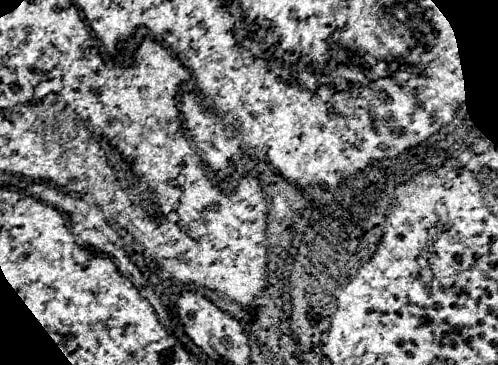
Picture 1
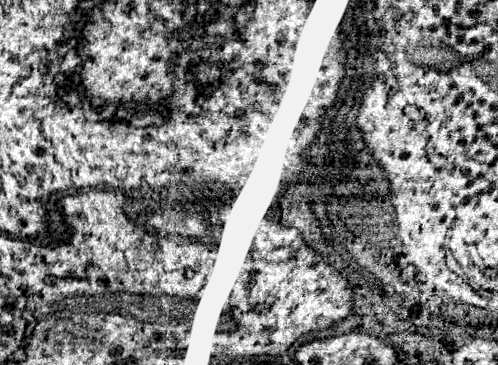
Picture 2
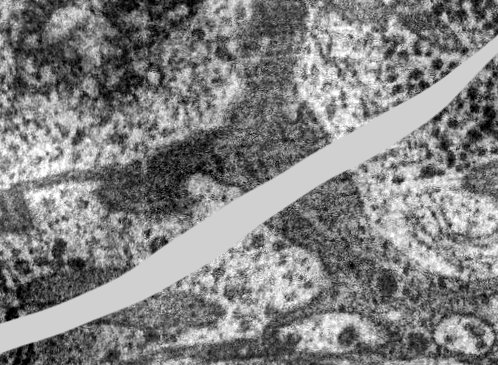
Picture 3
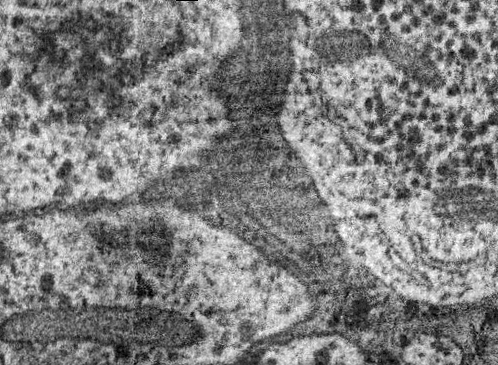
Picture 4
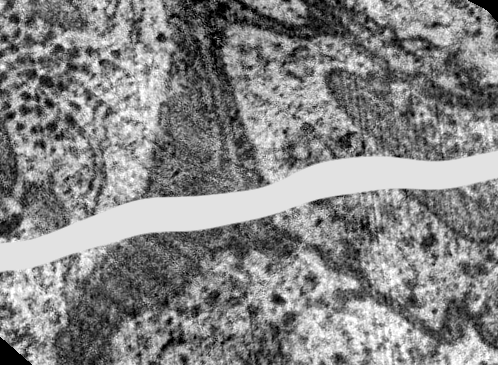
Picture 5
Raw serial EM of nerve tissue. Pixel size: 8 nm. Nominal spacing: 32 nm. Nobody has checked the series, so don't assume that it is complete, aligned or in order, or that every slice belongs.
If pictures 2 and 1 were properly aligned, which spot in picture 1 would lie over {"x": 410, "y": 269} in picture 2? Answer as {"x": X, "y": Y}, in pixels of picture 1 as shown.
{"x": 323, "y": 324}

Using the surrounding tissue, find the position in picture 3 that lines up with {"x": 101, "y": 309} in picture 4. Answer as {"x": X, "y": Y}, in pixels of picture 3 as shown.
{"x": 113, "y": 270}

